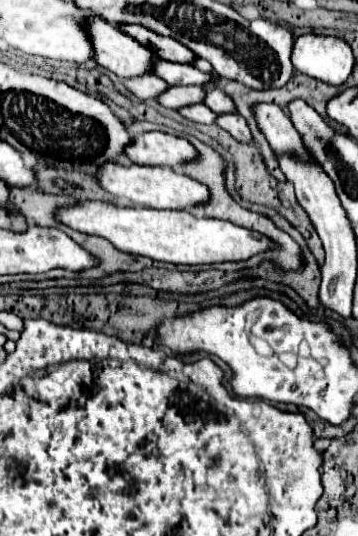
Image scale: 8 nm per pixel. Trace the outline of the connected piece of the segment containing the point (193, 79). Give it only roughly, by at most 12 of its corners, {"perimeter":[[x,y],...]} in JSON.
{"perimeter":[[154,63],[152,75],[168,85],[204,85],[212,73],[192,65]]}

